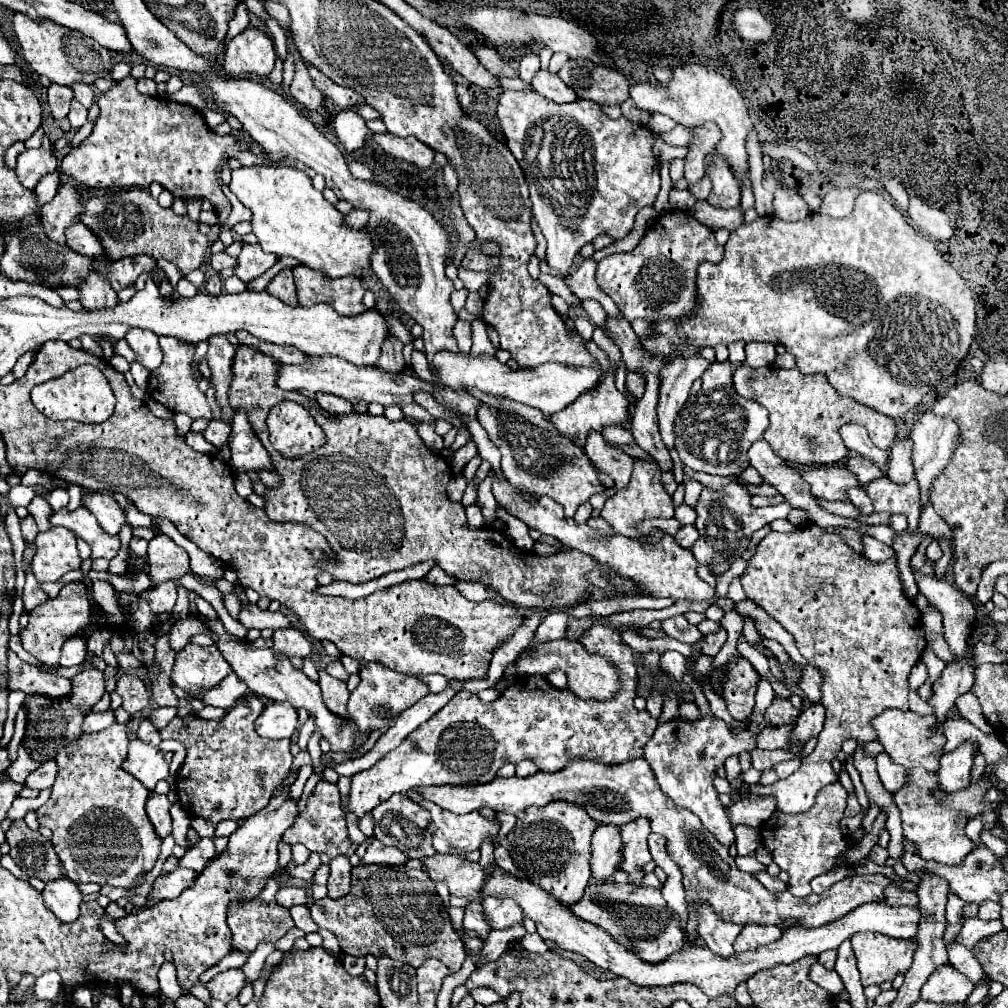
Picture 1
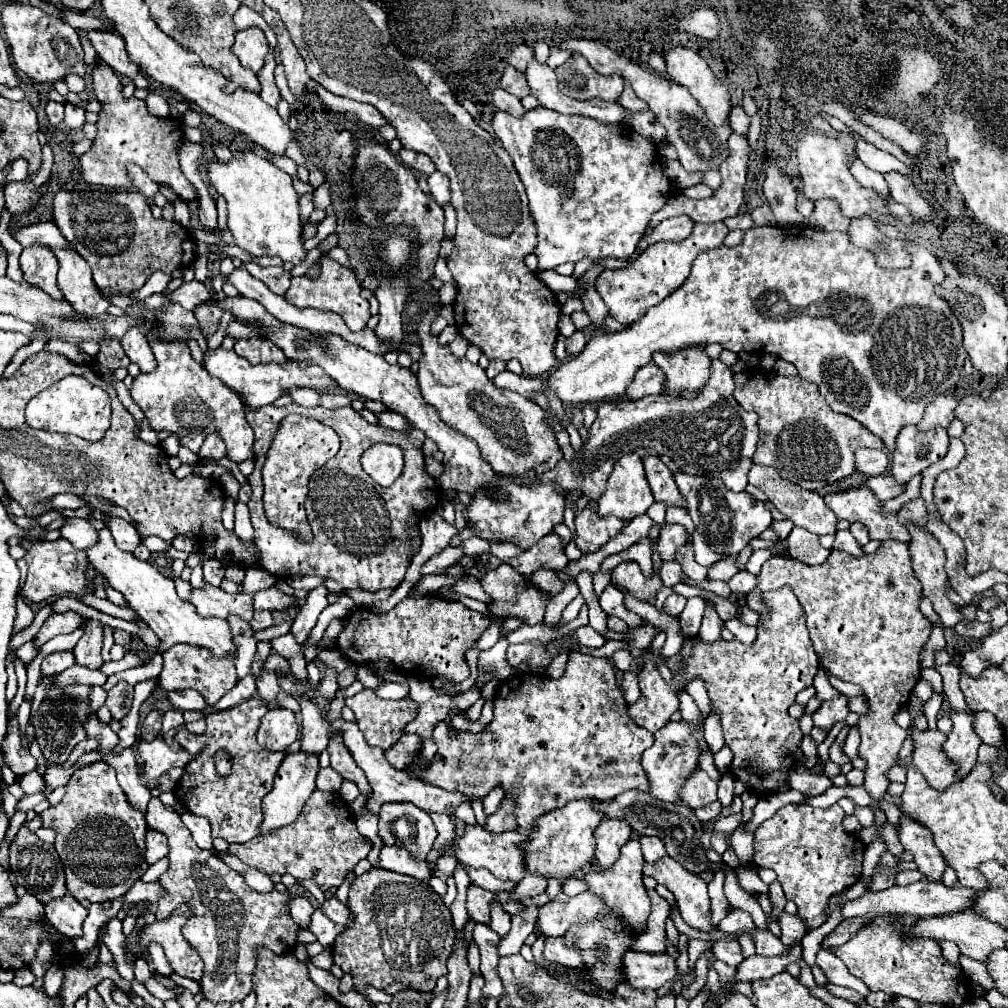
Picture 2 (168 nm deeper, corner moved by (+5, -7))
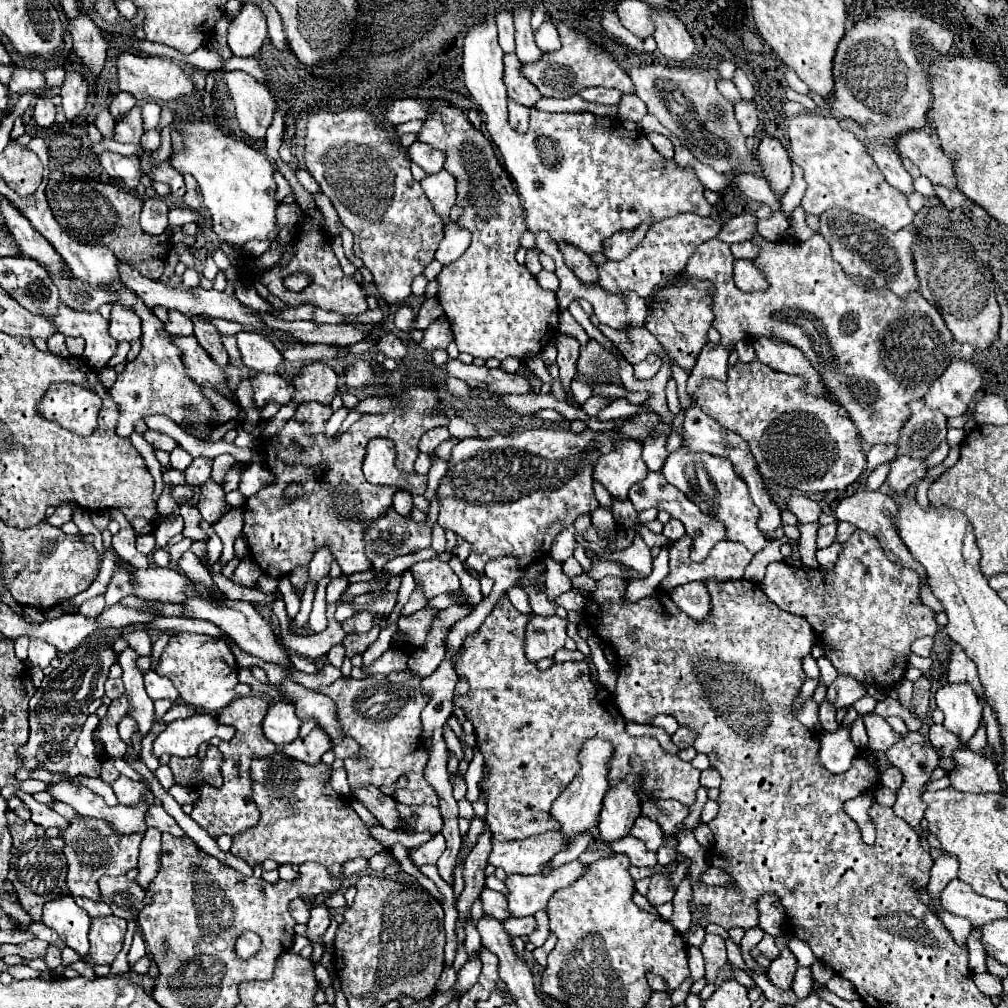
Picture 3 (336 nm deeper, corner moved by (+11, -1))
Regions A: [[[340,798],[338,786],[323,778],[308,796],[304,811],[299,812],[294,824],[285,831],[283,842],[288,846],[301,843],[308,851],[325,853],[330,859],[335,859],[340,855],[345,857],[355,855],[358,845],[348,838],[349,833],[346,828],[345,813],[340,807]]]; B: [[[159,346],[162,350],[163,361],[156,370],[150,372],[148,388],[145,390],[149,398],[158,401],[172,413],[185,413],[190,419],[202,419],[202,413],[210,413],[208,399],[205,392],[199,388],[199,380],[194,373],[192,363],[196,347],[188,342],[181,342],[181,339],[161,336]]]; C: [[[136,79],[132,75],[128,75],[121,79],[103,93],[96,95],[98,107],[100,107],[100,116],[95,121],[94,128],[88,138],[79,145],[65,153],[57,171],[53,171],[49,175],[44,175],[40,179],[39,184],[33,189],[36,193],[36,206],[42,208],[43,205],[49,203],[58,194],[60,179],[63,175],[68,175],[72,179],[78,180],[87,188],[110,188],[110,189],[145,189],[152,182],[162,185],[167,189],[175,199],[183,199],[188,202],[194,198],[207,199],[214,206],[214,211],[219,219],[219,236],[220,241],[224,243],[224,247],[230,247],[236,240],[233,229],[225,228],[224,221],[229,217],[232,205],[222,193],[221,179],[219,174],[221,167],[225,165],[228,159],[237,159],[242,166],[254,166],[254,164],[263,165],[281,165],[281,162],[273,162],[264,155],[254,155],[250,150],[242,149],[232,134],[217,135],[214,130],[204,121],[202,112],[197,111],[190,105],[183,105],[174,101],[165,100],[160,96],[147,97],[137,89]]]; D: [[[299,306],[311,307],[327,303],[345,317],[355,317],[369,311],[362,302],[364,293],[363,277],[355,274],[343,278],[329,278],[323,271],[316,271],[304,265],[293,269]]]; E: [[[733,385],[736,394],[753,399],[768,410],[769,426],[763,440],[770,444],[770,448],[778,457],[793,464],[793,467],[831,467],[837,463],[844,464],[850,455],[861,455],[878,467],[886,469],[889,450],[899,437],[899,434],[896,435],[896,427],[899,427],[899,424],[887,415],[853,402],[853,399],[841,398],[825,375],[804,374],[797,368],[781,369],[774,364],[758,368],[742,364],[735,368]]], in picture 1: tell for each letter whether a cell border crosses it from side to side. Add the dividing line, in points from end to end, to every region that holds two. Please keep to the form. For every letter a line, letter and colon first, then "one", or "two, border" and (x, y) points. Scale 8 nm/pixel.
A: one
B: one
C: one
D: one
E: two, border (888, 450), (876, 446), (860, 424), (848, 422), (838, 431), (850, 454)

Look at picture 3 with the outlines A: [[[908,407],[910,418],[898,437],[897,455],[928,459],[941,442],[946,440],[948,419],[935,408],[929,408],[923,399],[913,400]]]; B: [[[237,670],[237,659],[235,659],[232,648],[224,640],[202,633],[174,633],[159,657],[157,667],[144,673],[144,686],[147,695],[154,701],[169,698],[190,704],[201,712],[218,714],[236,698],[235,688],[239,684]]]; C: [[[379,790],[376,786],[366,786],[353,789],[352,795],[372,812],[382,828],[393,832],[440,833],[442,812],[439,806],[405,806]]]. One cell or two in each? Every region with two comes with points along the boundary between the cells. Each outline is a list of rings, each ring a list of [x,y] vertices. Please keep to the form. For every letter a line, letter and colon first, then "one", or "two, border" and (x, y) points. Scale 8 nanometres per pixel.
A: one
B: two, border (154, 669), (156, 673), (170, 681), (178, 692), (180, 700)
C: two, border (396, 802), (396, 810), (405, 829)

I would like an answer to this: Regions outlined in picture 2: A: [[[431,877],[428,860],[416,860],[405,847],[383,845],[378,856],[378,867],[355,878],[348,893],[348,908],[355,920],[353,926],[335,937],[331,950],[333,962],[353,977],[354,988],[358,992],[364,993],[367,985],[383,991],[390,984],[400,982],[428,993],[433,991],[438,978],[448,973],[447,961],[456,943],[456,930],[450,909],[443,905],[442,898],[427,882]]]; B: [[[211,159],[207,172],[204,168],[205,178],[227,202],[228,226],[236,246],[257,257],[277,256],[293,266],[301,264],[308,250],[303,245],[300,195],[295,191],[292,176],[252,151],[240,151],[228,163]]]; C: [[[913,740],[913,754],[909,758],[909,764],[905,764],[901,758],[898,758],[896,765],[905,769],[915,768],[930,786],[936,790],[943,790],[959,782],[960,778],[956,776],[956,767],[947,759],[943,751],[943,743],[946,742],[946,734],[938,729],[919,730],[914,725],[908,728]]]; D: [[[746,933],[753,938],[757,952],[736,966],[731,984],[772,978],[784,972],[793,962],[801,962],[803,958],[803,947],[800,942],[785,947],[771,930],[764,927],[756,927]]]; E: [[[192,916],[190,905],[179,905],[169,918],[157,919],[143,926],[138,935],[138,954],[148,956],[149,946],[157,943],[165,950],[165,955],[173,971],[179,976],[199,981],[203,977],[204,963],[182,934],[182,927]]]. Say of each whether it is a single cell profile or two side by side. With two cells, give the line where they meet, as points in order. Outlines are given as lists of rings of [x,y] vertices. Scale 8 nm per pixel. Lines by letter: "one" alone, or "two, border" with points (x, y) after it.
A: two, border (377, 867), (403, 873), (416, 879), (426, 880)
B: one
C: one
D: two, border (786, 947), (781, 953), (775, 955), (760, 955), (756, 953)
E: one

